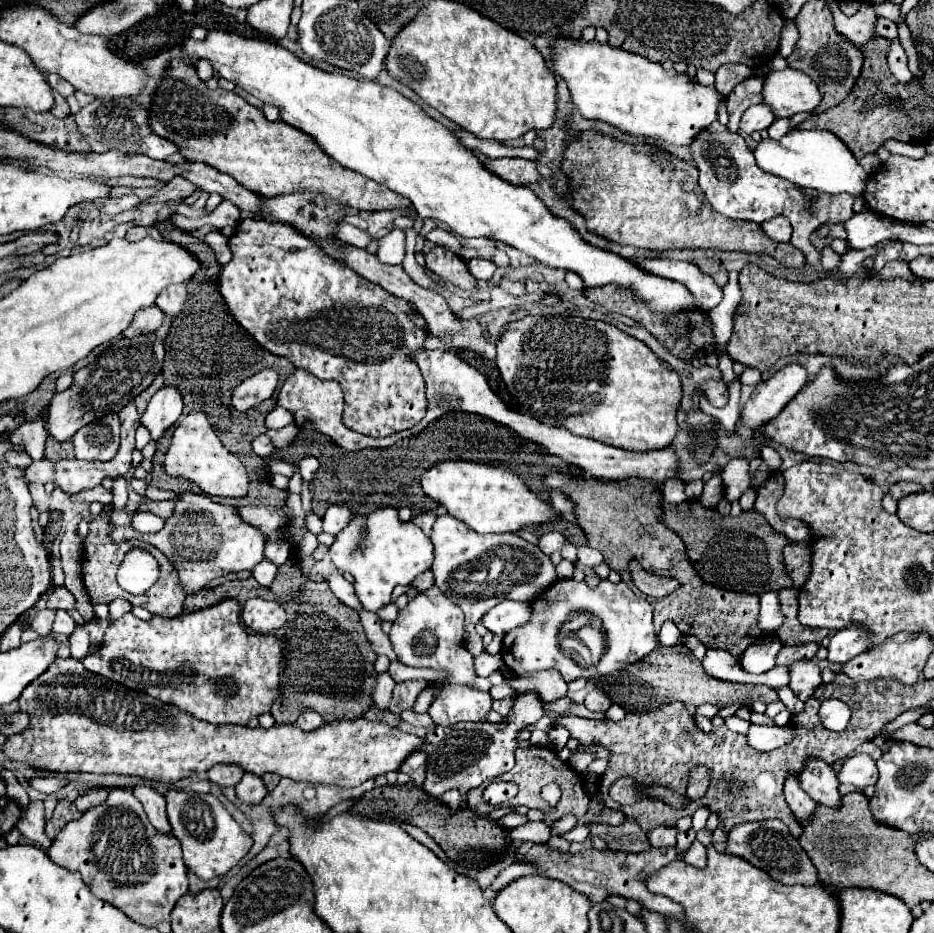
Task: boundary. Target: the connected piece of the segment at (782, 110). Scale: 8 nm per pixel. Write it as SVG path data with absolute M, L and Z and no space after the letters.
M786 68L782 72L770 72L766 78L764 78L764 100L762 104L770 106L772 112L778 116L778 118L790 118L798 112L812 112L818 102L820 102L820 92L818 92L818 86L802 72L798 70L792 70L792 68Z

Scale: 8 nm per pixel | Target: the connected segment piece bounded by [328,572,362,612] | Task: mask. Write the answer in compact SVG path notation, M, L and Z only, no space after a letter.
M338 572L330 574L328 578L330 578L330 580L328 580L328 584L330 584L332 592L338 596L338 600L340 600L340 602L344 602L346 606L350 606L352 610L360 612L360 610L362 610L362 606L360 606L360 600L356 598L354 586L352 586L348 580L344 580L344 576L342 576L342 574L338 574Z

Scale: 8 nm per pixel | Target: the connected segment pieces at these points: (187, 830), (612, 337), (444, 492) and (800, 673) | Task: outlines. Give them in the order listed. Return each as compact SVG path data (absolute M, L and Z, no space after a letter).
M170 788L166 794L168 802L168 820L172 834L180 840L184 852L184 864L198 874L202 880L214 876L224 876L232 866L236 866L250 850L252 838L246 834L240 824L228 814L222 802L214 794L198 794Z
M566 314L524 316L518 322L510 322L502 332L496 364L522 414L550 426L564 426L576 436L586 436L630 452L650 452L670 446L678 432L676 412L684 396L680 376L644 342L608 322Z
M446 460L426 470L420 484L432 500L448 510L448 514L468 524L476 532L518 532L524 526L544 524L556 516L556 512L534 492L530 492L514 472L502 466Z
M796 660L794 664L790 664L790 690L796 694L796 698L800 698L802 702L806 702L814 690L822 684L822 676L820 676L822 668L814 662L814 660Z

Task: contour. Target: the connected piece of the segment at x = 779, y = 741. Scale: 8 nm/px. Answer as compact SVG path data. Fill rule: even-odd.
M752 724L746 733L746 740L752 748L759 752L768 752L784 744L788 744L792 740L792 734L796 734L796 730L792 730L792 726L760 726Z

